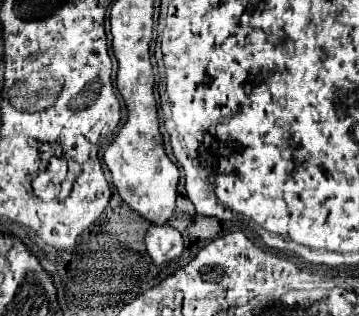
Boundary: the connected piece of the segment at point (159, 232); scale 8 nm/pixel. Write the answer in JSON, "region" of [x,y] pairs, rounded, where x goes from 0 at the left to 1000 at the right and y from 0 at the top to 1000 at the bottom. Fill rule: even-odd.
{"region":[[[421,709],[404,741],[404,772],[432,835],[482,823],[510,797],[510,747],[471,709]]]}

